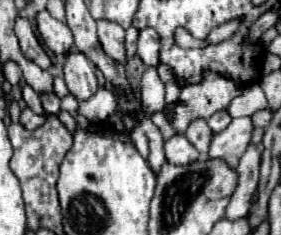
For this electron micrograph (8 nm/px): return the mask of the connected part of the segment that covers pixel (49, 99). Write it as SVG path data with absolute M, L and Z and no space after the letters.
M51 92L51 94L39 94L41 98L41 104L43 104L43 110L47 114L57 114L61 108L59 108L59 98Z

